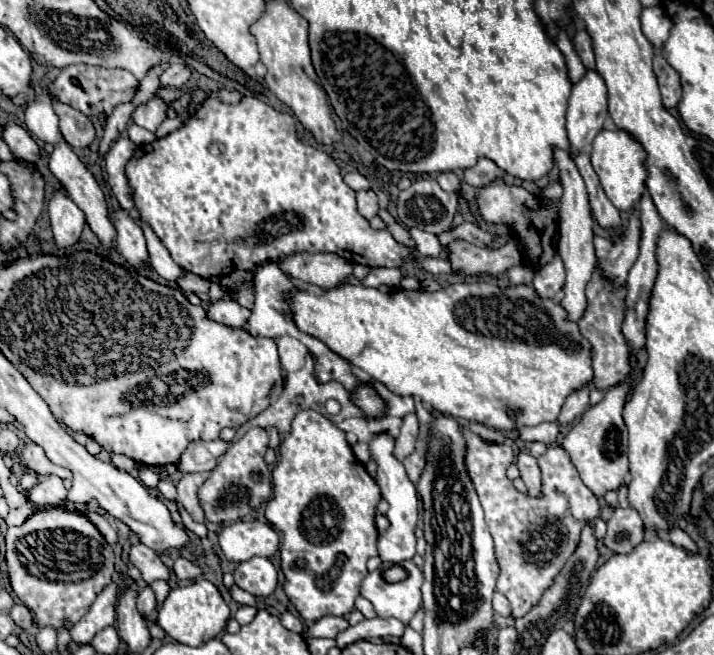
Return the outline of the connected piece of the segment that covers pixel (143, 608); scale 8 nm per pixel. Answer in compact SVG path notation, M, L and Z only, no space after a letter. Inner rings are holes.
M145 587L139 591L139 599L137 599L137 607L139 607L139 613L143 617L149 617L153 613L153 609L157 607L157 601L155 601L155 593L151 591L151 587Z

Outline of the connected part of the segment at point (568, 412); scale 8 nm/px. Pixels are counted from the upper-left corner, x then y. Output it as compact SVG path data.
M581 385L579 389L575 389L567 397L567 401L565 401L565 405L563 405L561 413L559 413L559 419L557 419L559 425L573 423L589 407L589 391L591 391L589 385Z

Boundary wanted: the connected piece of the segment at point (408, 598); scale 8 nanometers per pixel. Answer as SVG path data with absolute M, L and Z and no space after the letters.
M405 561L401 567L407 571L407 579L399 583L387 583L381 567L371 571L361 585L361 595L373 603L379 617L395 617L407 625L421 605L423 573L413 561Z

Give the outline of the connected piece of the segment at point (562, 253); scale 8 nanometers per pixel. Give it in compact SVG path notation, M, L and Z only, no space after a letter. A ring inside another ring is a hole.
M555 149L555 163L559 167L559 183L563 185L563 197L561 197L561 227L559 227L559 257L565 265L565 285L563 285L563 299L561 307L567 311L567 321L579 321L587 309L587 297L585 287L591 281L593 269L595 269L595 249L593 249L593 219L587 199L585 183L581 181L581 175L577 173L575 161L569 157L569 151Z

